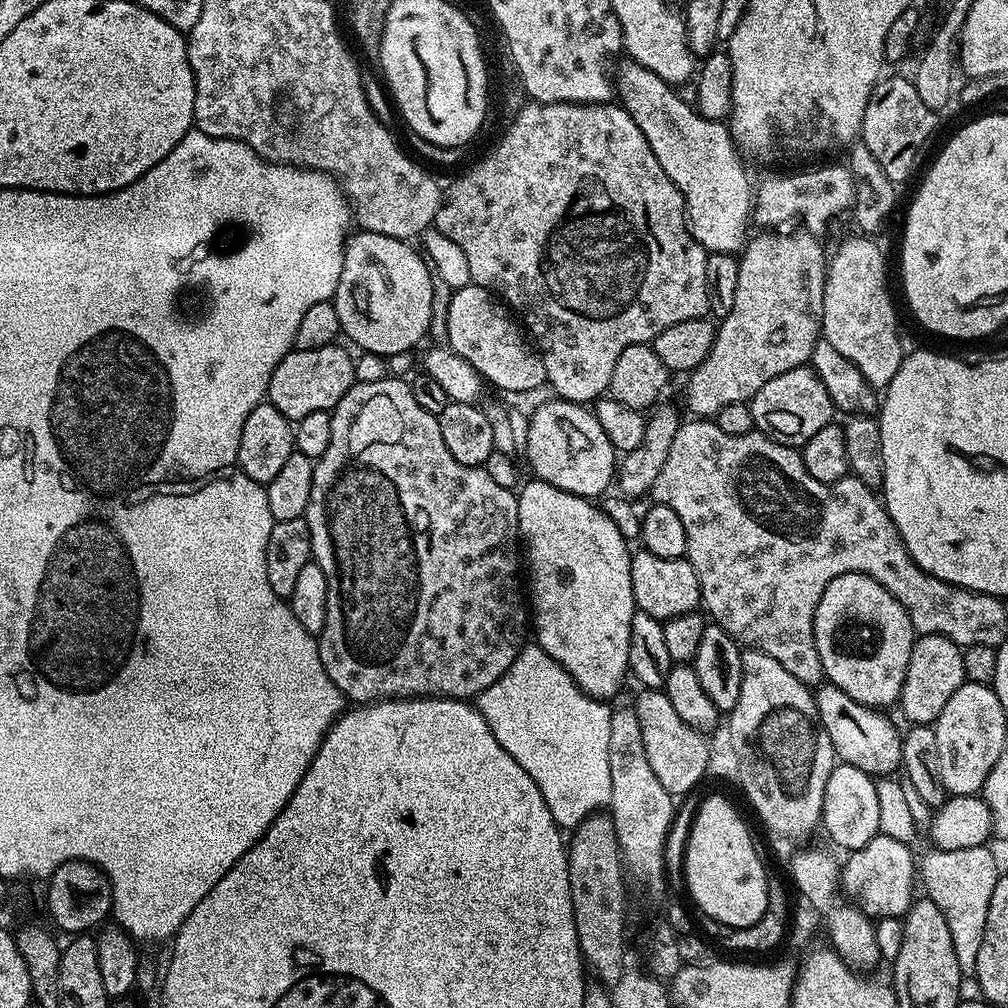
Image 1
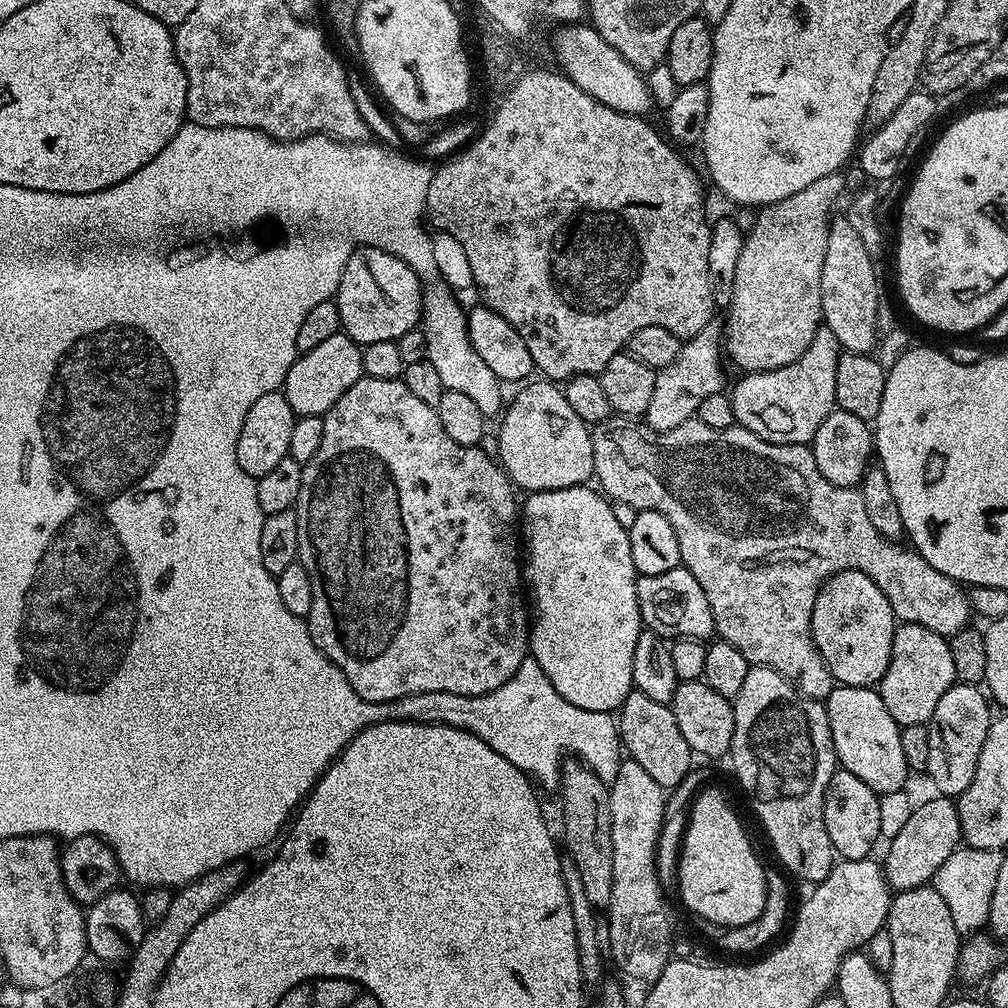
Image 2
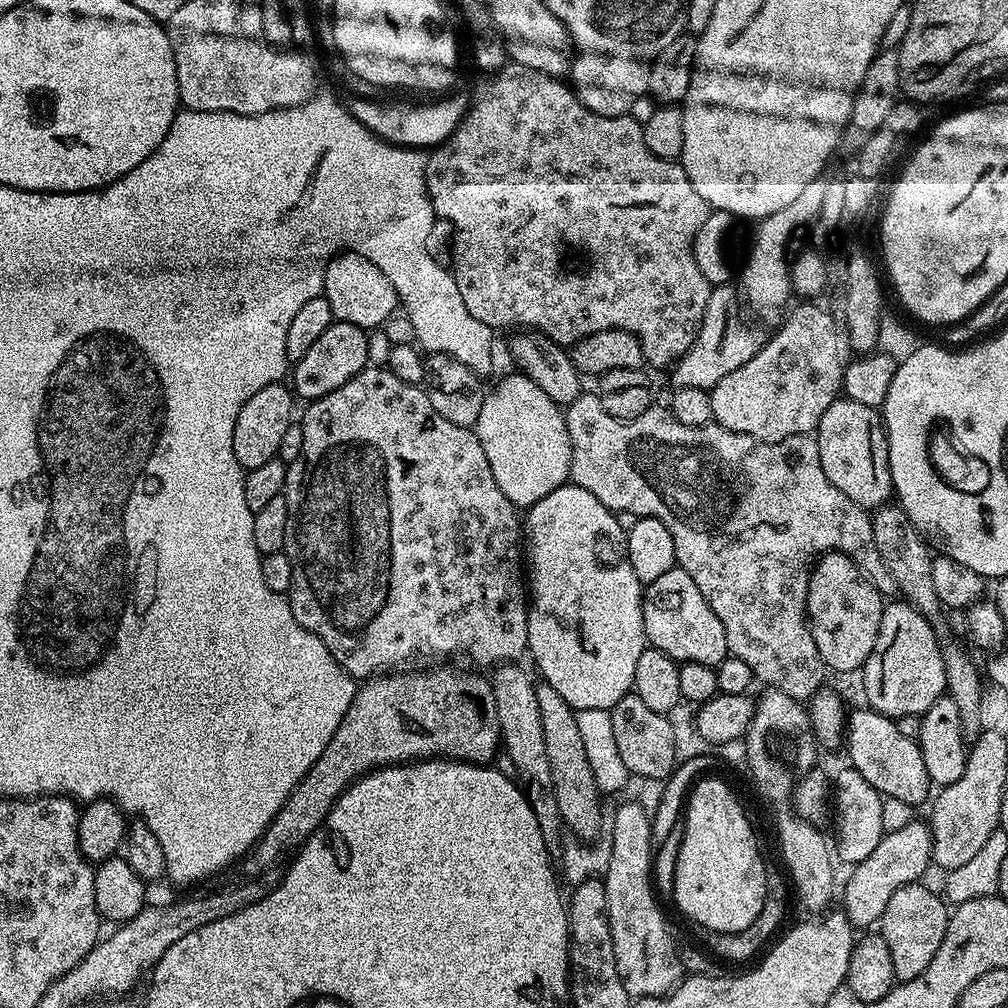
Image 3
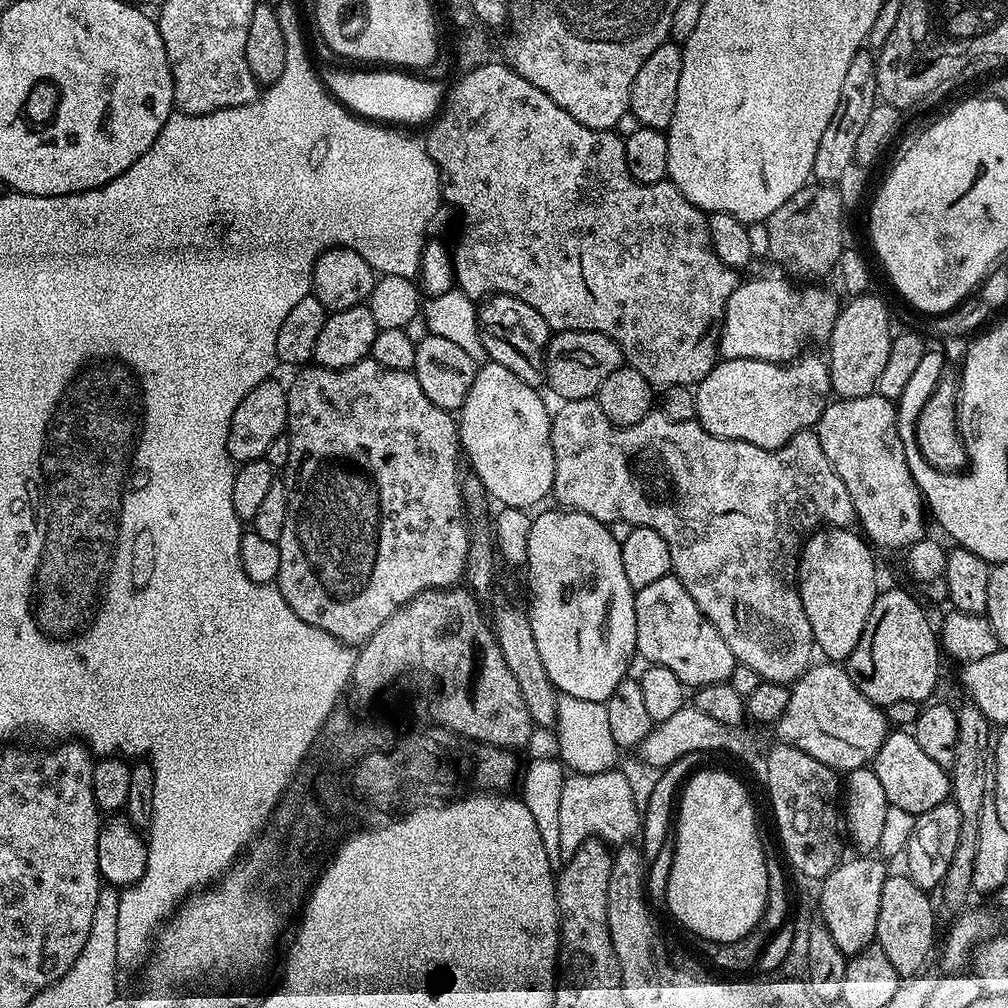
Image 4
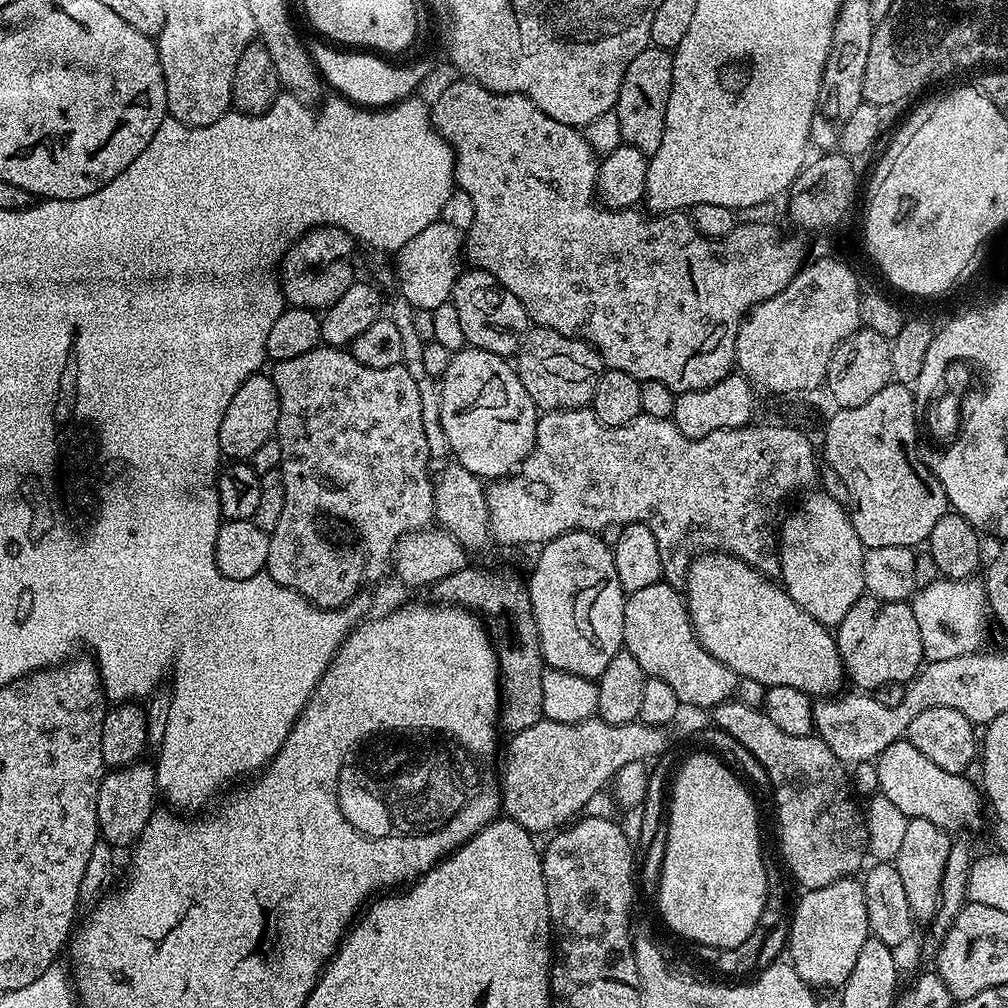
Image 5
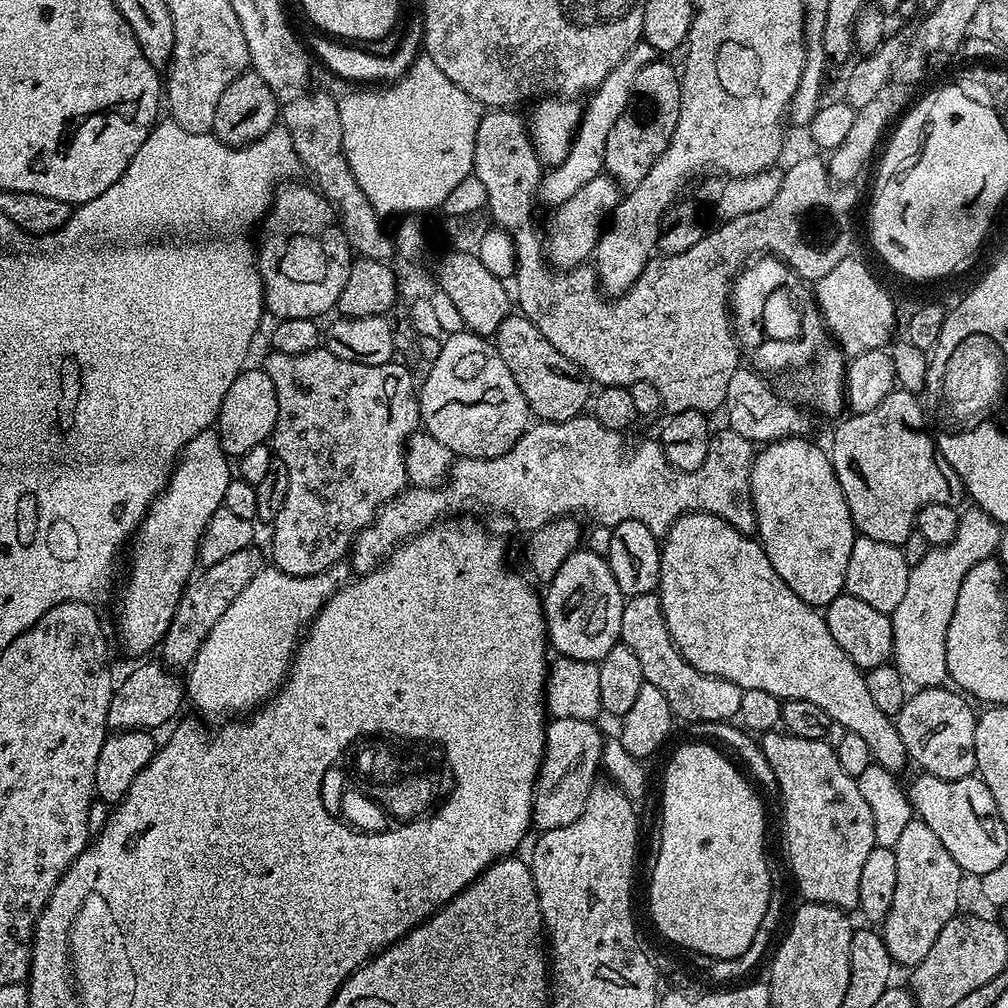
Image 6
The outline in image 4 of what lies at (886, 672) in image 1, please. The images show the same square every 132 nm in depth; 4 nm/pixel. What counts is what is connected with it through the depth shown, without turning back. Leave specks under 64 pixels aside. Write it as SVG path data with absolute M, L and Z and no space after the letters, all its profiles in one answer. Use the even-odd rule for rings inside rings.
M827 526L811 533L805 539L804 547L800 549L798 587L802 598L802 610L806 610L812 639L819 655L821 652L824 655L821 657L827 658L829 661L847 661L854 646L858 646L858 638L862 638L866 618L870 618L870 610L878 595L876 564L872 561L871 551L873 552L873 549L870 547L869 541L859 531L852 528L830 528Z

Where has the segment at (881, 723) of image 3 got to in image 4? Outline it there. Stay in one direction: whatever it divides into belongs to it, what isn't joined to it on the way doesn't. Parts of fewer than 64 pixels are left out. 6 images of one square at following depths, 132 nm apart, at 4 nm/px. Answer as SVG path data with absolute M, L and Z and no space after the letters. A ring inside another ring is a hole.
M908 730L889 731L876 754L874 767L882 790L886 790L889 805L906 810L912 816L921 816L926 810L945 803L950 796L950 776L934 758L929 758L918 746L915 735Z

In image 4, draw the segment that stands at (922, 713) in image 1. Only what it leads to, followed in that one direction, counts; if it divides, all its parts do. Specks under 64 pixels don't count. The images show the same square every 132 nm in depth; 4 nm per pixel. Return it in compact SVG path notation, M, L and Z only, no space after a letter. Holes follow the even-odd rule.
M888 588L877 595L874 606L870 610L870 618L866 618L866 626L862 630L862 638L858 638L858 646L848 655L846 667L854 686L870 698L870 702L886 706L890 702L914 702L920 704L927 701L928 696L936 688L940 680L941 642L937 629L932 629L924 608L908 592L900 588Z

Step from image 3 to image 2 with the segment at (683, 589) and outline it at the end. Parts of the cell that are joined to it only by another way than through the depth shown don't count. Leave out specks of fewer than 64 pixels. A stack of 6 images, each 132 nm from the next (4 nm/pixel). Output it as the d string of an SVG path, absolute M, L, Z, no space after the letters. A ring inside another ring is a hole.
M679 567L666 570L666 574L653 576L637 575L636 597L640 607L640 619L643 627L650 632L657 632L665 638L689 636L695 640L707 641L713 635L716 623L710 610L710 602L706 602L706 594L702 586L698 586L698 578L689 568Z

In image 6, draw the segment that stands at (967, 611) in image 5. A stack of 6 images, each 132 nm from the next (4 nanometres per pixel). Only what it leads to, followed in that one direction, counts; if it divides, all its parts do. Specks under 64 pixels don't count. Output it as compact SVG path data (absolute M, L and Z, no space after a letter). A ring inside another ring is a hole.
M975 506L960 512L958 530L948 544L935 545L908 571L905 597L890 614L894 630L892 662L905 678L916 688L939 687L948 675L946 666L946 632L953 617L958 590L962 580L978 562L997 555L1000 547L1002 525Z

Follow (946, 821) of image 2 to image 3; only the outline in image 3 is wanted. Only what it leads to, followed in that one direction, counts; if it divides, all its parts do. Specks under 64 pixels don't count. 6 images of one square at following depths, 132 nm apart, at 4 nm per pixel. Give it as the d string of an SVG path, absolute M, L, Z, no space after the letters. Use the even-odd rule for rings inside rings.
M913 818L910 826L902 826L902 830L894 830L884 835L877 848L860 864L851 869L848 881L843 881L844 904L842 910L848 920L860 930L868 930L882 918L886 910L886 902L894 895L894 890L902 890L902 886L917 883L927 868L932 864L932 830L920 818Z

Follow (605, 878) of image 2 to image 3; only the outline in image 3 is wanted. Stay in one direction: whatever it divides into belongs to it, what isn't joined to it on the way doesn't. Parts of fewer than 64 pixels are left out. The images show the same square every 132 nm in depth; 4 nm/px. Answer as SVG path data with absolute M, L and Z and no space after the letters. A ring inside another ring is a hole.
M541 683L536 688L538 711L541 714L543 741L546 744L547 761L552 775L552 798L557 800L560 817L567 831L572 831L577 841L593 841L600 833L602 793L594 782L590 770L590 758L586 758L586 745L578 730L576 712L550 685Z

